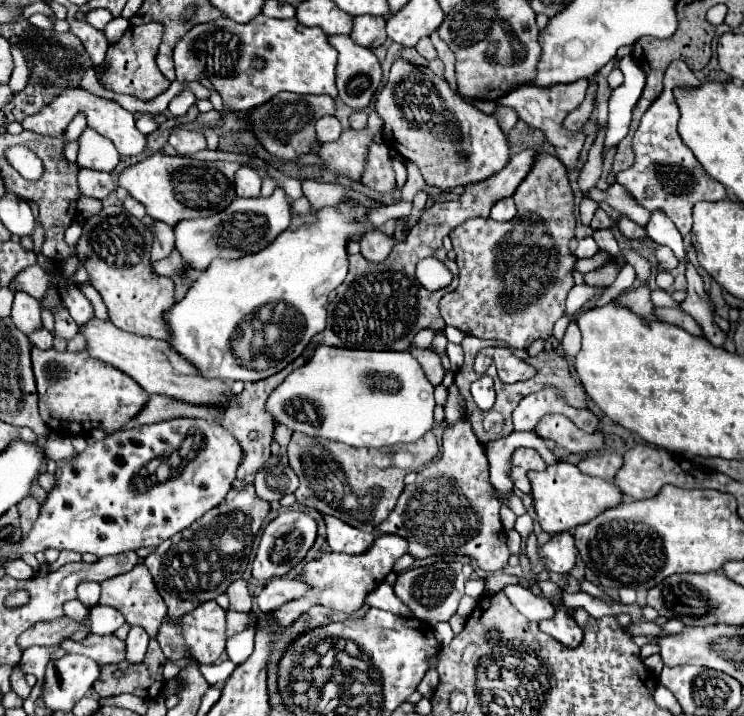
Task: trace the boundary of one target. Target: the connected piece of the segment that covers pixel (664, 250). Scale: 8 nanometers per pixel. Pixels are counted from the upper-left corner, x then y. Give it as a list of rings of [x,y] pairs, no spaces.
[[[667,246],[655,248],[655,258],[657,258],[657,264],[659,264],[661,270],[673,270],[679,264],[679,260],[675,258],[675,254]]]

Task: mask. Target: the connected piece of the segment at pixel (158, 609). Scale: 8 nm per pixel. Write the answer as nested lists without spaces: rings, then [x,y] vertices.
[[[137,564],[131,572],[119,574],[117,578],[109,578],[101,586],[103,586],[101,588],[103,592],[101,592],[99,604],[107,604],[107,606],[121,610],[121,614],[125,616],[129,626],[141,626],[151,638],[155,639],[157,630],[161,626],[161,618],[167,616],[167,606],[165,606],[163,598],[159,596],[157,588],[153,586],[153,578],[151,578],[149,570],[145,570],[145,564]]]

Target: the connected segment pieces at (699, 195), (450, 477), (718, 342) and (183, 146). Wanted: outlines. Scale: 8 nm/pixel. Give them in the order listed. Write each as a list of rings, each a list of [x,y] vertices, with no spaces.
[[[673,60],[665,72],[665,88],[661,92],[661,98],[649,110],[643,114],[641,124],[633,136],[633,152],[635,152],[635,162],[629,170],[617,174],[617,184],[621,184],[629,196],[635,198],[637,204],[647,208],[649,212],[661,210],[675,226],[677,230],[685,236],[691,232],[691,210],[695,202],[707,200],[707,202],[717,202],[725,198],[725,188],[711,178],[703,166],[697,162],[693,152],[683,144],[679,132],[677,132],[677,122],[679,122],[679,106],[675,100],[675,90],[677,88],[699,88],[701,82],[695,78],[695,74],[687,68],[683,60]]]
[[[459,418],[455,424],[445,426],[439,458],[417,474],[415,484],[403,488],[397,506],[387,520],[373,528],[373,534],[397,534],[405,538],[409,542],[407,552],[413,558],[463,554],[477,560],[481,570],[497,572],[509,560],[499,508],[501,502],[489,482],[489,460],[483,444],[477,440],[467,418]]]
[[[687,262],[687,298],[681,304],[681,308],[693,316],[693,320],[701,326],[705,338],[713,344],[713,346],[723,346],[725,334],[721,332],[721,328],[715,324],[715,306],[713,300],[709,298],[709,294],[703,290],[703,280],[697,274],[697,270],[693,268],[693,264]]]
[[[177,128],[177,130],[171,132],[169,144],[171,144],[181,156],[191,156],[191,154],[195,154],[195,152],[207,148],[205,136],[203,136],[201,132],[183,130],[183,128]]]

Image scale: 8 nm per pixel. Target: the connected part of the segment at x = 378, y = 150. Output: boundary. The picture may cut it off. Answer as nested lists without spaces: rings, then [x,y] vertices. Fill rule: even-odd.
[[[369,144],[361,182],[377,192],[391,192],[395,188],[395,172],[391,168],[389,148],[385,144]]]

